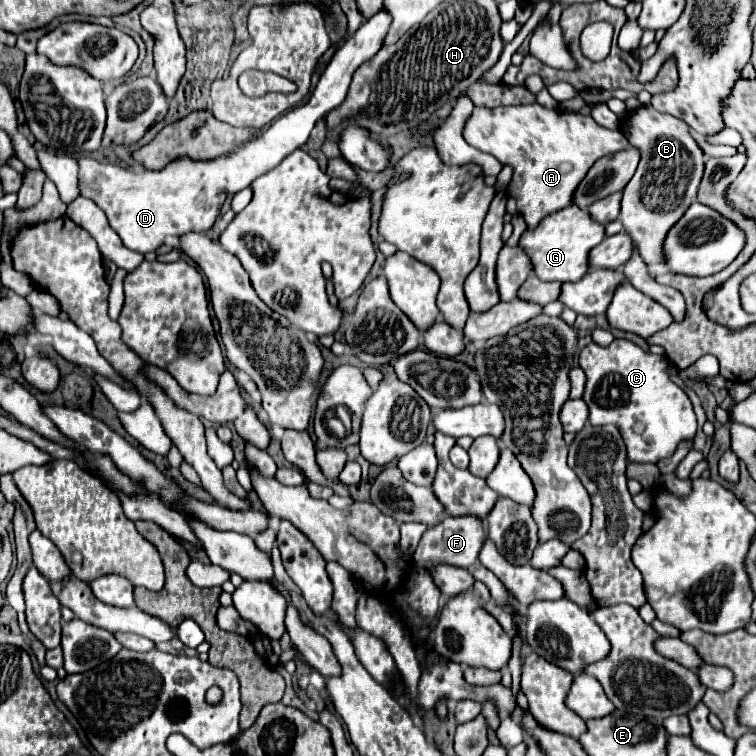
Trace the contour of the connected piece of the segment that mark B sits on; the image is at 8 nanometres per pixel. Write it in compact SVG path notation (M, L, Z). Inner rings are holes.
M641 106L627 112L627 116L621 120L621 132L629 144L639 150L641 160L637 172L623 188L619 220L623 222L623 228L631 236L633 244L639 248L643 260L647 264L657 264L663 262L661 244L667 228L671 228L671 224L683 216L697 194L705 170L703 150L697 146L691 136L691 128L683 120L657 112L653 106Z

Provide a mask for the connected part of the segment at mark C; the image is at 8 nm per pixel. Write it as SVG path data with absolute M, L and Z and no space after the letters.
M615 338L609 346L595 342L585 346L579 354L579 366L587 374L583 400L589 406L589 422L593 426L615 424L625 440L631 462L671 458L681 442L695 438L695 412L687 394L671 382L667 374L669 360L665 356L643 352L637 344Z

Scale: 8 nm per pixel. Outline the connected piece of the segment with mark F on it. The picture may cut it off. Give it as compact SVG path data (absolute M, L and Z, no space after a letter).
M447 516L441 524L427 528L423 538L419 540L413 560L417 566L421 566L425 570L431 570L441 564L449 564L449 566L457 566L457 568L471 568L473 562L477 560L479 548L483 544L483 536L485 536L483 520L475 520L475 518L467 518L467 516L463 516L463 518Z

